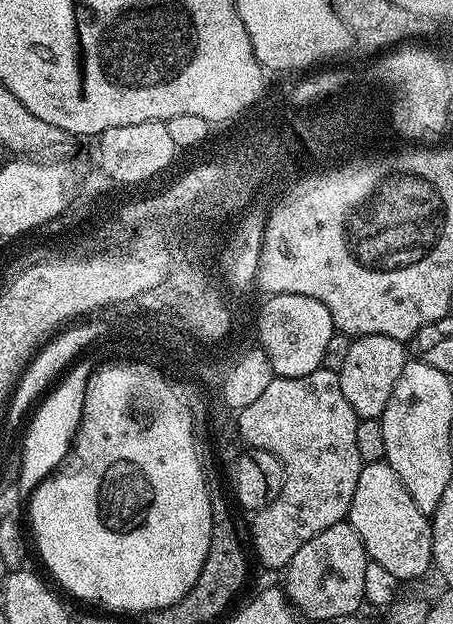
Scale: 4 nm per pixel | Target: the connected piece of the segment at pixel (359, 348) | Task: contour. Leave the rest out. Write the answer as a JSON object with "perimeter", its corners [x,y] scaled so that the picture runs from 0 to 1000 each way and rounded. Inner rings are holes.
{"perimeter":[[[797,537],[777,543],[764,579],[746,599],[755,630],[764,643],[773,643],[773,655],[781,655],[788,671],[839,670],[839,663],[852,655],[852,643],[861,643],[861,630],[870,630],[870,617],[879,617],[879,604],[887,604],[887,591],[903,575],[894,551],[870,540]]]}

